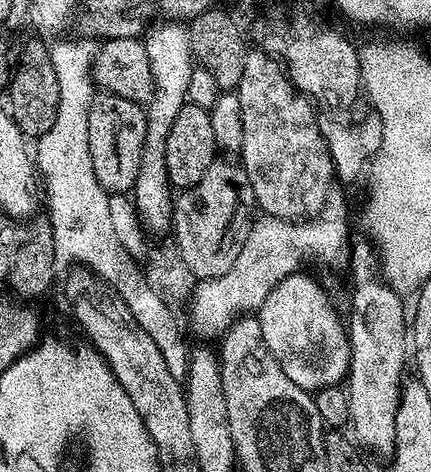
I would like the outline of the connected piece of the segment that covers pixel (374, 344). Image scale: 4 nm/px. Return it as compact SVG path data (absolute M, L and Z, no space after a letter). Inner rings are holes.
M361 237L351 244L351 267L352 316L346 319L352 350L346 380L350 427L356 430L355 438L361 448L388 453L396 445L394 417L398 413L400 385L406 375L404 354L410 351L410 327L404 324L405 300L384 282L380 256L367 238Z

